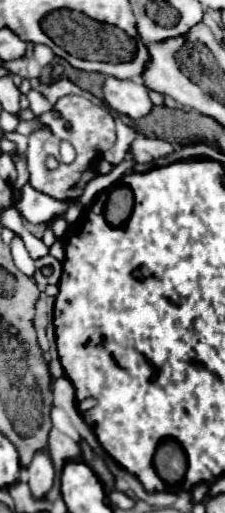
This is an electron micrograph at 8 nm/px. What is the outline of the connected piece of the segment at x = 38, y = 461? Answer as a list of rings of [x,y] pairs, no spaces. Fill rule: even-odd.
[[[40,449],[34,453],[34,459],[32,463],[26,467],[28,475],[30,475],[30,489],[34,493],[34,497],[44,497],[52,485],[54,485],[54,475],[56,475],[56,469],[54,469],[54,463],[52,463],[52,457],[46,449]]]

